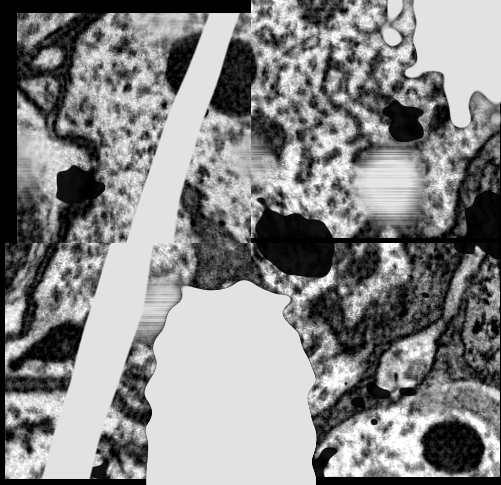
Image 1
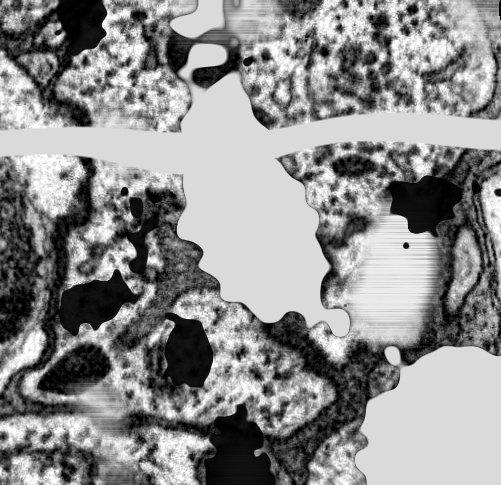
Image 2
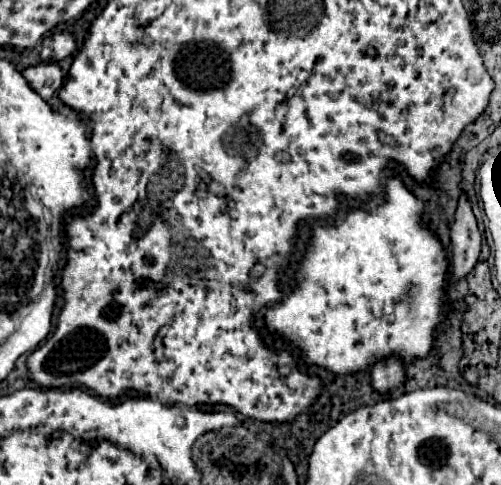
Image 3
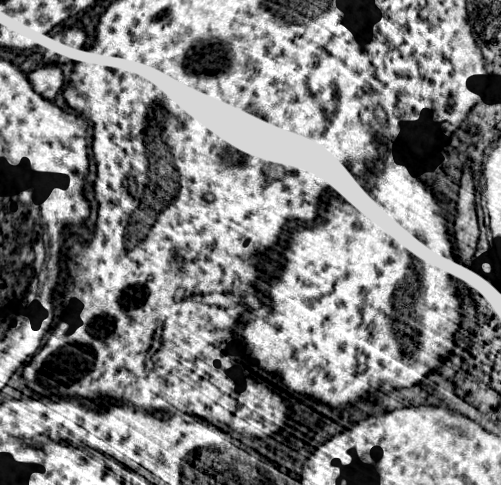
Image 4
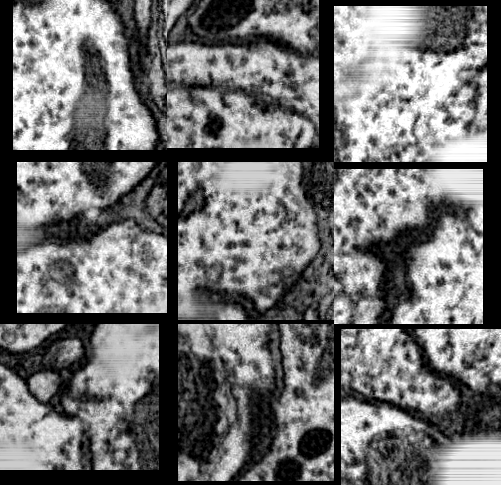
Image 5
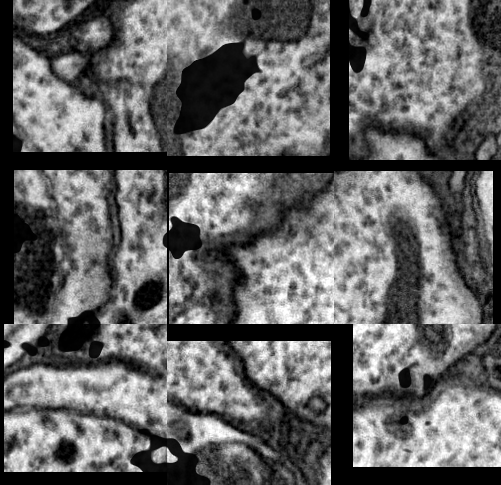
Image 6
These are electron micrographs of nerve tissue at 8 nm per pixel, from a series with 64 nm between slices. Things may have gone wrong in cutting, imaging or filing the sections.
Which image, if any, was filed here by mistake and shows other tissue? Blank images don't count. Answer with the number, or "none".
none

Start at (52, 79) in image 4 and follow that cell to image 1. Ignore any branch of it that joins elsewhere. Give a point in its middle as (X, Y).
(44, 90)

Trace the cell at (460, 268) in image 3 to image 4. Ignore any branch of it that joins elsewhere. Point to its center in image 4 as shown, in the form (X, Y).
(467, 226)

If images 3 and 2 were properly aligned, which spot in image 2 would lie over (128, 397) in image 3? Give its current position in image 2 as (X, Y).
(128, 415)

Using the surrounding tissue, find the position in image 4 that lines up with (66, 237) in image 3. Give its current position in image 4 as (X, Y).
(61, 246)

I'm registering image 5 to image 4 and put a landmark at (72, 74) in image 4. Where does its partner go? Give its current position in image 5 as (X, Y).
(65, 378)

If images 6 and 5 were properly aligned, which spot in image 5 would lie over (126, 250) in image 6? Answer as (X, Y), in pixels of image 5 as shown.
(290, 400)

